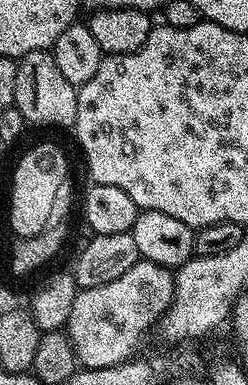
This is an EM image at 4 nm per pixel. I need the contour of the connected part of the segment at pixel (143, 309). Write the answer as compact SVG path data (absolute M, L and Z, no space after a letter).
M140 261L108 285L81 288L72 301L72 313L64 328L72 341L79 364L87 367L115 367L139 354L138 346L150 330L157 328L174 300L175 272L169 267Z

